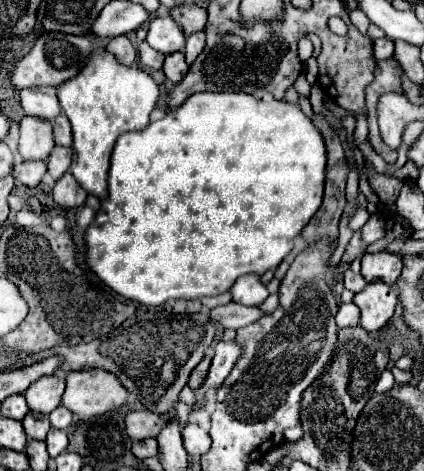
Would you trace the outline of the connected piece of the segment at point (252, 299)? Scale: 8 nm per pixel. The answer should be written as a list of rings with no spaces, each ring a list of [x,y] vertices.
[[[240,276],[230,288],[232,300],[244,306],[260,306],[268,298],[266,286],[260,282],[260,276]]]

